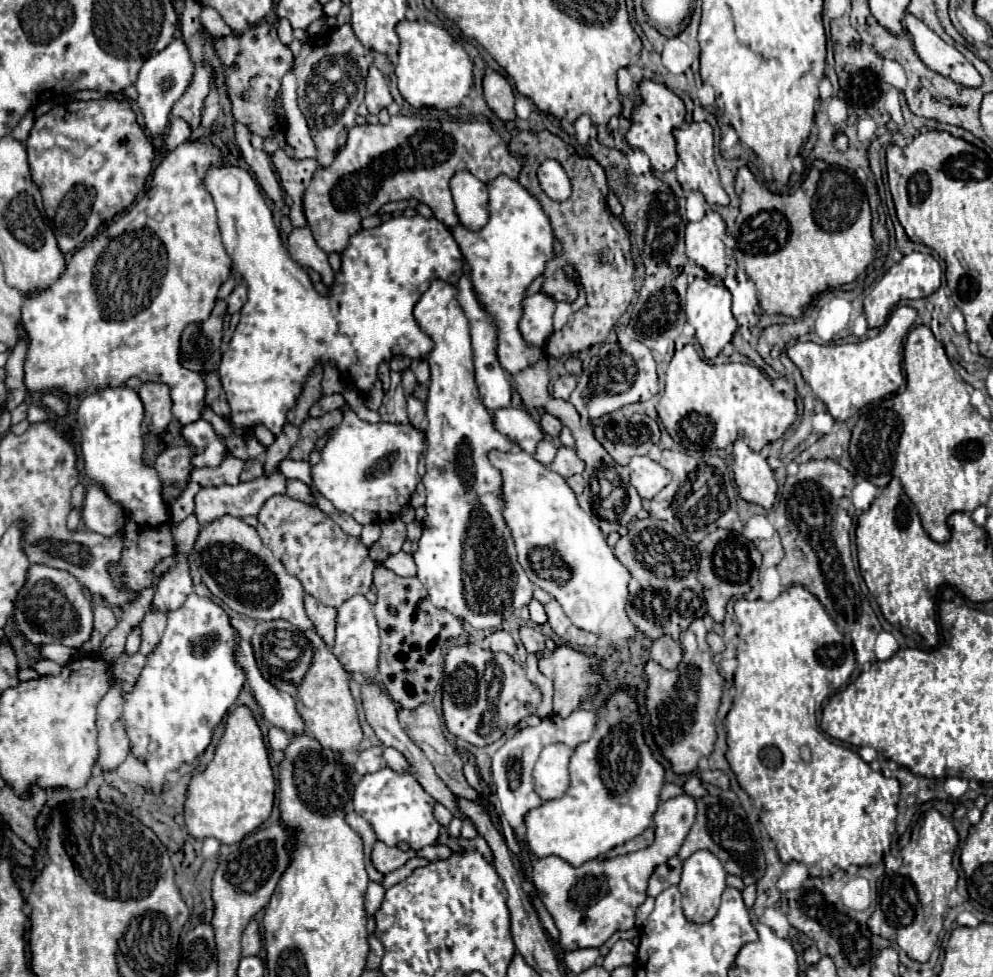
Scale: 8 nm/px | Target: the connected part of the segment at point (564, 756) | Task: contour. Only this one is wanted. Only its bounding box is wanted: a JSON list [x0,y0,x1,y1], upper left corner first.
[533,743,571,801]

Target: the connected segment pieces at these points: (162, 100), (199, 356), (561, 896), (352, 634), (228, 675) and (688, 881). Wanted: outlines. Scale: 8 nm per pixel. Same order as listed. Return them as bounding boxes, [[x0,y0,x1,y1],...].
[[135,39,195,137],[179,299,227,375],[533,793,695,953],[333,595,379,681],[123,593,245,795],[679,851,725,923]]

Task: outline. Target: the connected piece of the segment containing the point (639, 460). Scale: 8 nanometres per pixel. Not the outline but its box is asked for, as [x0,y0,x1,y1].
[629,457,669,499]

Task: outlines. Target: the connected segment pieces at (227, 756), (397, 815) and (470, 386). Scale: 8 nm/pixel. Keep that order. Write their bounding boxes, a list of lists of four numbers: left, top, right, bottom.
[[185,705,275,843],[353,767,439,851],[413,279,533,629]]

